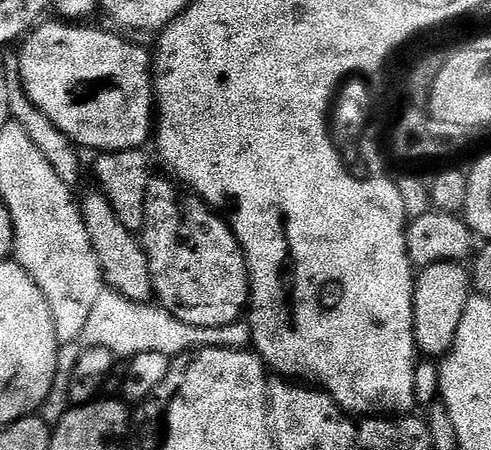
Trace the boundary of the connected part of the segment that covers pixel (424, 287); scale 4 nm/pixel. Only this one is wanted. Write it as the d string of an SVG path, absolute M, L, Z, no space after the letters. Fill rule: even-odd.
M442 262L423 269L415 277L416 289L412 295L412 329L416 351L424 358L443 358L454 346L462 310L470 295L470 272L463 263Z

